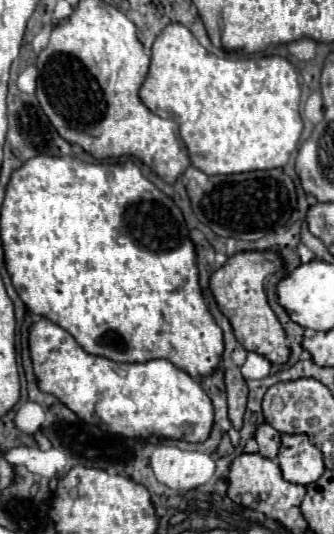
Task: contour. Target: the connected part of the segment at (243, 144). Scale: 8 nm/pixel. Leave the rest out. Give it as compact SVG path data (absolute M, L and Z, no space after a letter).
M168 24L160 32L160 36L154 40L152 56L150 56L150 70L148 70L148 76L146 76L144 84L142 84L142 88L140 88L140 100L156 116L172 118L172 120L178 122L180 136L182 136L182 142L188 148L190 162L194 166L198 166L198 170L202 170L204 174L210 174L210 176L212 174L238 174L238 172L252 172L252 170L282 168L288 162L290 154L296 150L300 134L302 134L302 120L300 120L300 114L298 114L298 108L300 108L298 74L296 74L294 66L286 58L280 58L280 56L262 56L262 58L246 58L246 60L228 60L226 57L218 58L218 56L210 54L206 48L202 48L200 42L192 36L192 32L186 26L182 26L182 24Z

